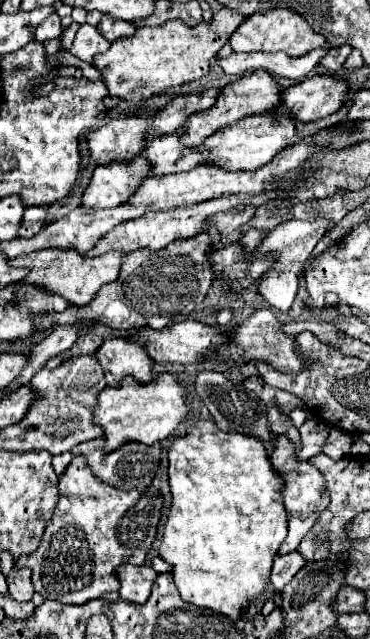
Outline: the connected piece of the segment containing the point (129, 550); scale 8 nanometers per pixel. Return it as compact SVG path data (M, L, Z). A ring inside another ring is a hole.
M73 456L71 464L59 476L59 502L55 506L53 518L45 526L43 542L39 548L23 558L23 566L33 570L35 592L45 600L59 600L63 604L85 604L93 598L101 598L105 592L119 590L119 580L113 570L119 564L145 564L147 552L155 540L157 524L161 518L163 496L157 490L147 492L121 492L113 486L103 486L85 464L83 456Z

